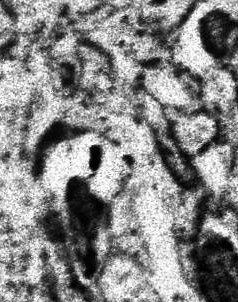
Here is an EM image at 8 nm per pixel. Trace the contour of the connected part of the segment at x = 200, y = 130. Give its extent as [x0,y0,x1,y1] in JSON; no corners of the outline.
[171,110,219,158]

